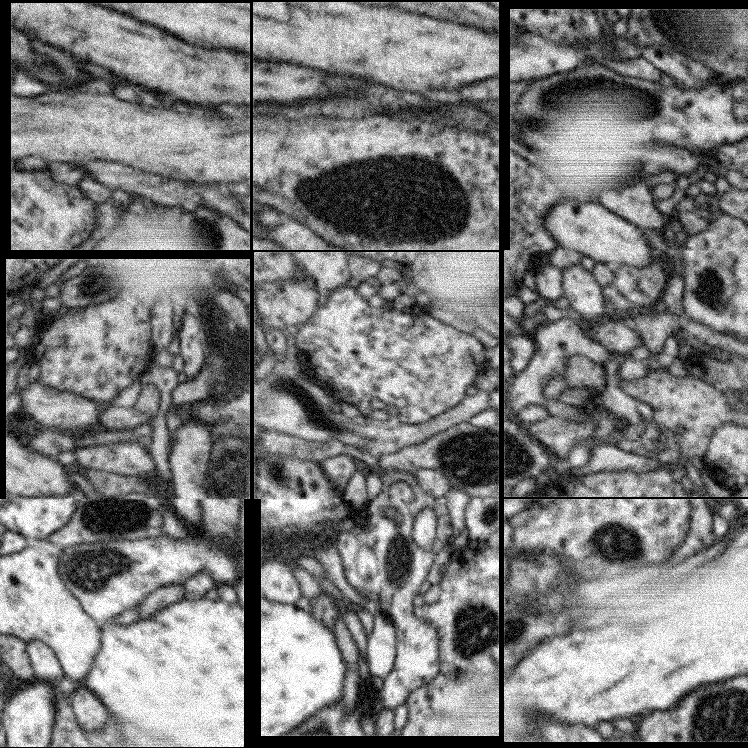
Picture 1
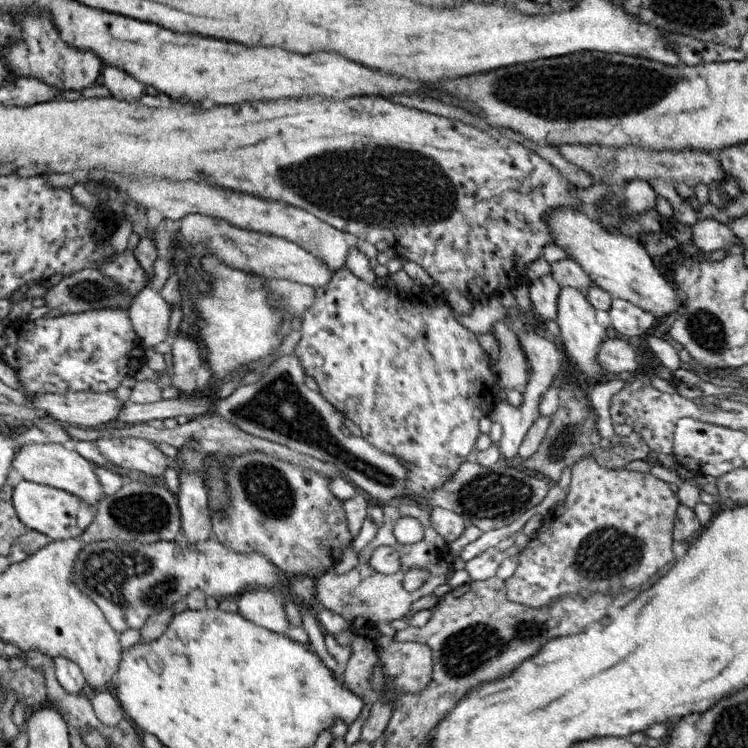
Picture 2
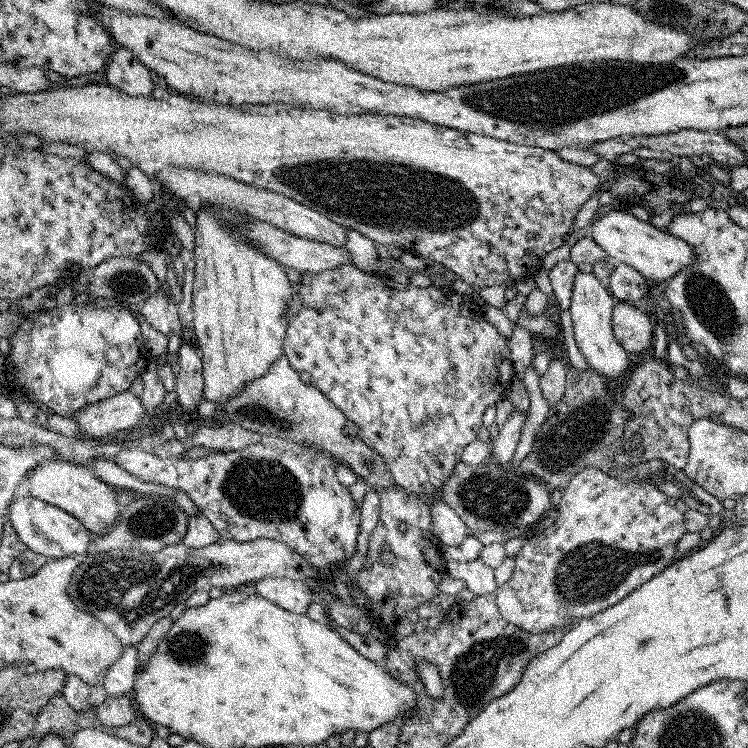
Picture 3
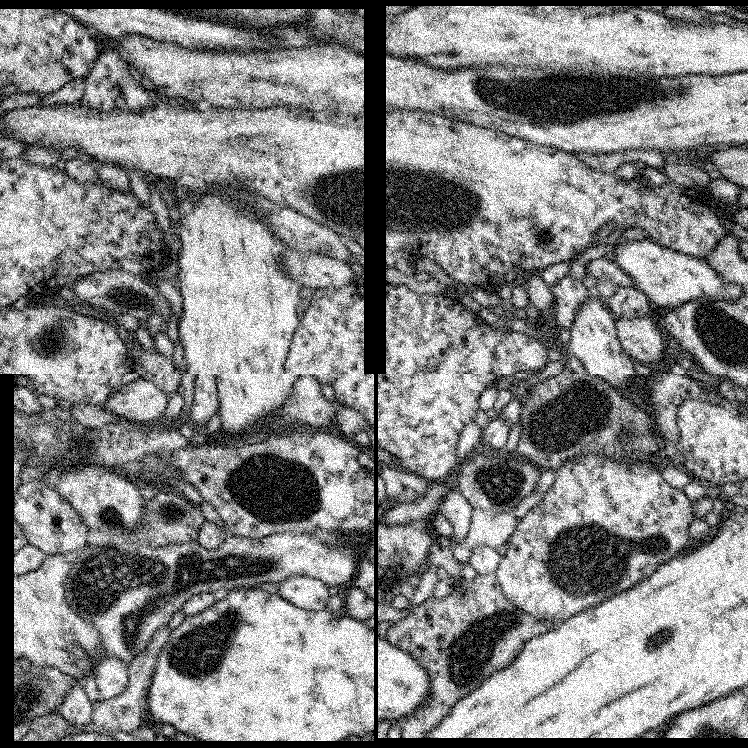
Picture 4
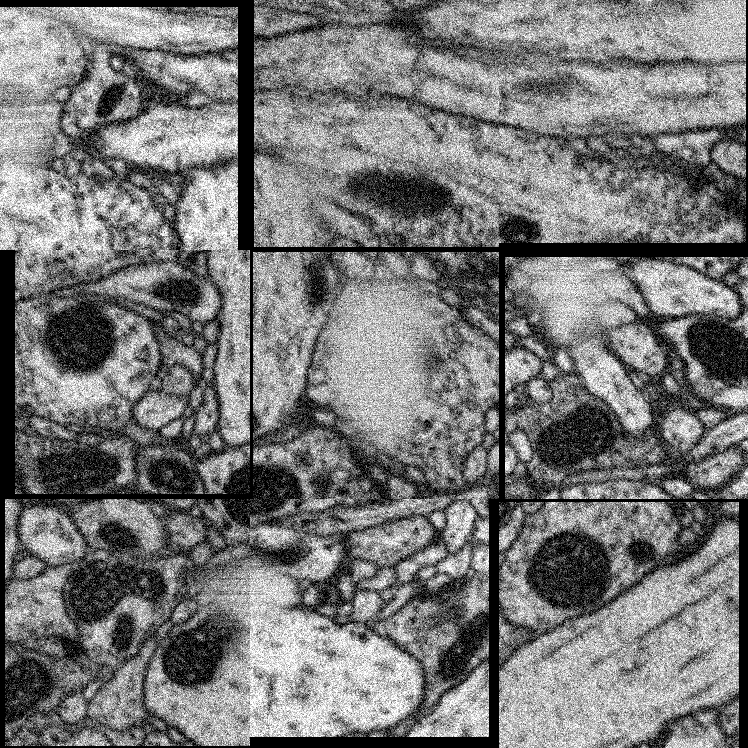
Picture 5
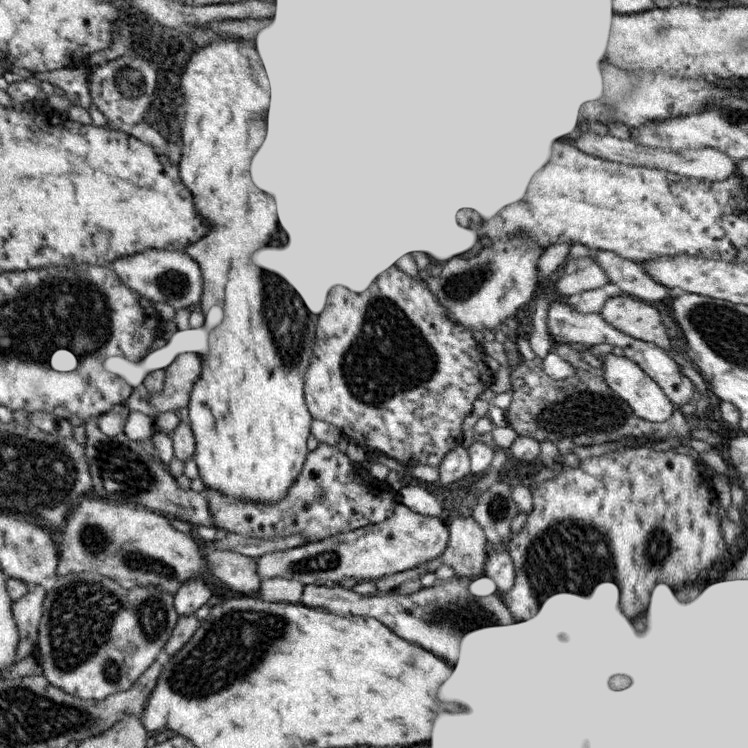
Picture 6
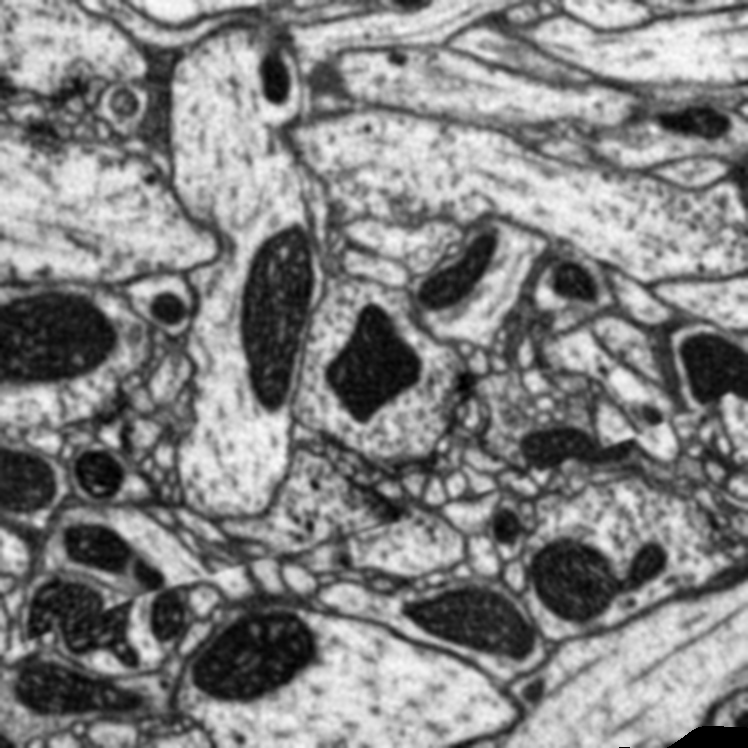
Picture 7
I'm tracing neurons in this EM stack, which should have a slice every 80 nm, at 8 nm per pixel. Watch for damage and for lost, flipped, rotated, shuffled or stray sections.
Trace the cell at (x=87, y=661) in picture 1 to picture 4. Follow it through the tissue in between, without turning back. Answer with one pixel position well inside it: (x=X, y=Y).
(x=26, y=616)

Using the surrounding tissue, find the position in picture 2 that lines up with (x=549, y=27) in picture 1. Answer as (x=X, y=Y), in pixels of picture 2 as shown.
(x=531, y=13)

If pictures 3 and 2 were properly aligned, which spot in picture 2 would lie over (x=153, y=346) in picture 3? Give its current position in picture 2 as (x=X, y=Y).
(x=144, y=351)

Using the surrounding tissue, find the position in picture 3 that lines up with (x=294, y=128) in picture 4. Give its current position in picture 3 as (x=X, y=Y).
(x=290, y=123)

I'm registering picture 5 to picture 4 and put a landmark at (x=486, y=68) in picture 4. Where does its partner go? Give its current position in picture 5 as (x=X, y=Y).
(x=471, y=58)

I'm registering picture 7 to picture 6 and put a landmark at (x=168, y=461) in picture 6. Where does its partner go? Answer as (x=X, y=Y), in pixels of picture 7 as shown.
(x=152, y=461)

